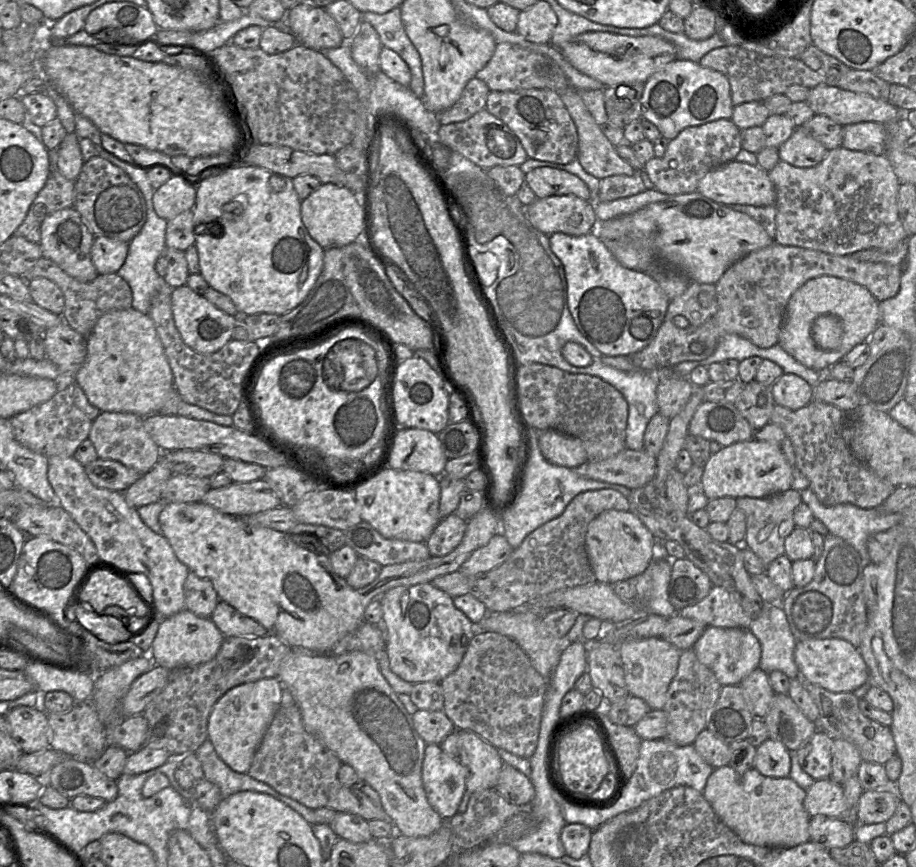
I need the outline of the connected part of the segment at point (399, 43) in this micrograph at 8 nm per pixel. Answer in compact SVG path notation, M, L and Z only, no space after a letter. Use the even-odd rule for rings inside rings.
M400 7L384 14L364 12L362 20L369 22L378 32L383 47L395 51L407 63L411 71L411 82L408 87L417 97L422 98L424 95L422 60L405 31Z

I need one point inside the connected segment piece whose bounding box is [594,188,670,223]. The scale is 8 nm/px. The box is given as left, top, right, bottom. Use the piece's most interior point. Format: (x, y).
(605, 211)

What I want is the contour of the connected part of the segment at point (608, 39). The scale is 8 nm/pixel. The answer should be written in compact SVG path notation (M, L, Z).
M588 31L577 35L558 49L576 69L597 79L604 86L645 83L653 73L677 59L675 47L671 42L652 35L628 36Z

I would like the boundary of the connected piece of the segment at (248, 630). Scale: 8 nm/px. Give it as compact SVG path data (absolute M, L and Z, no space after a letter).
M226 601L218 602L211 619L225 637L260 637L268 634L268 630L261 623L240 613Z

